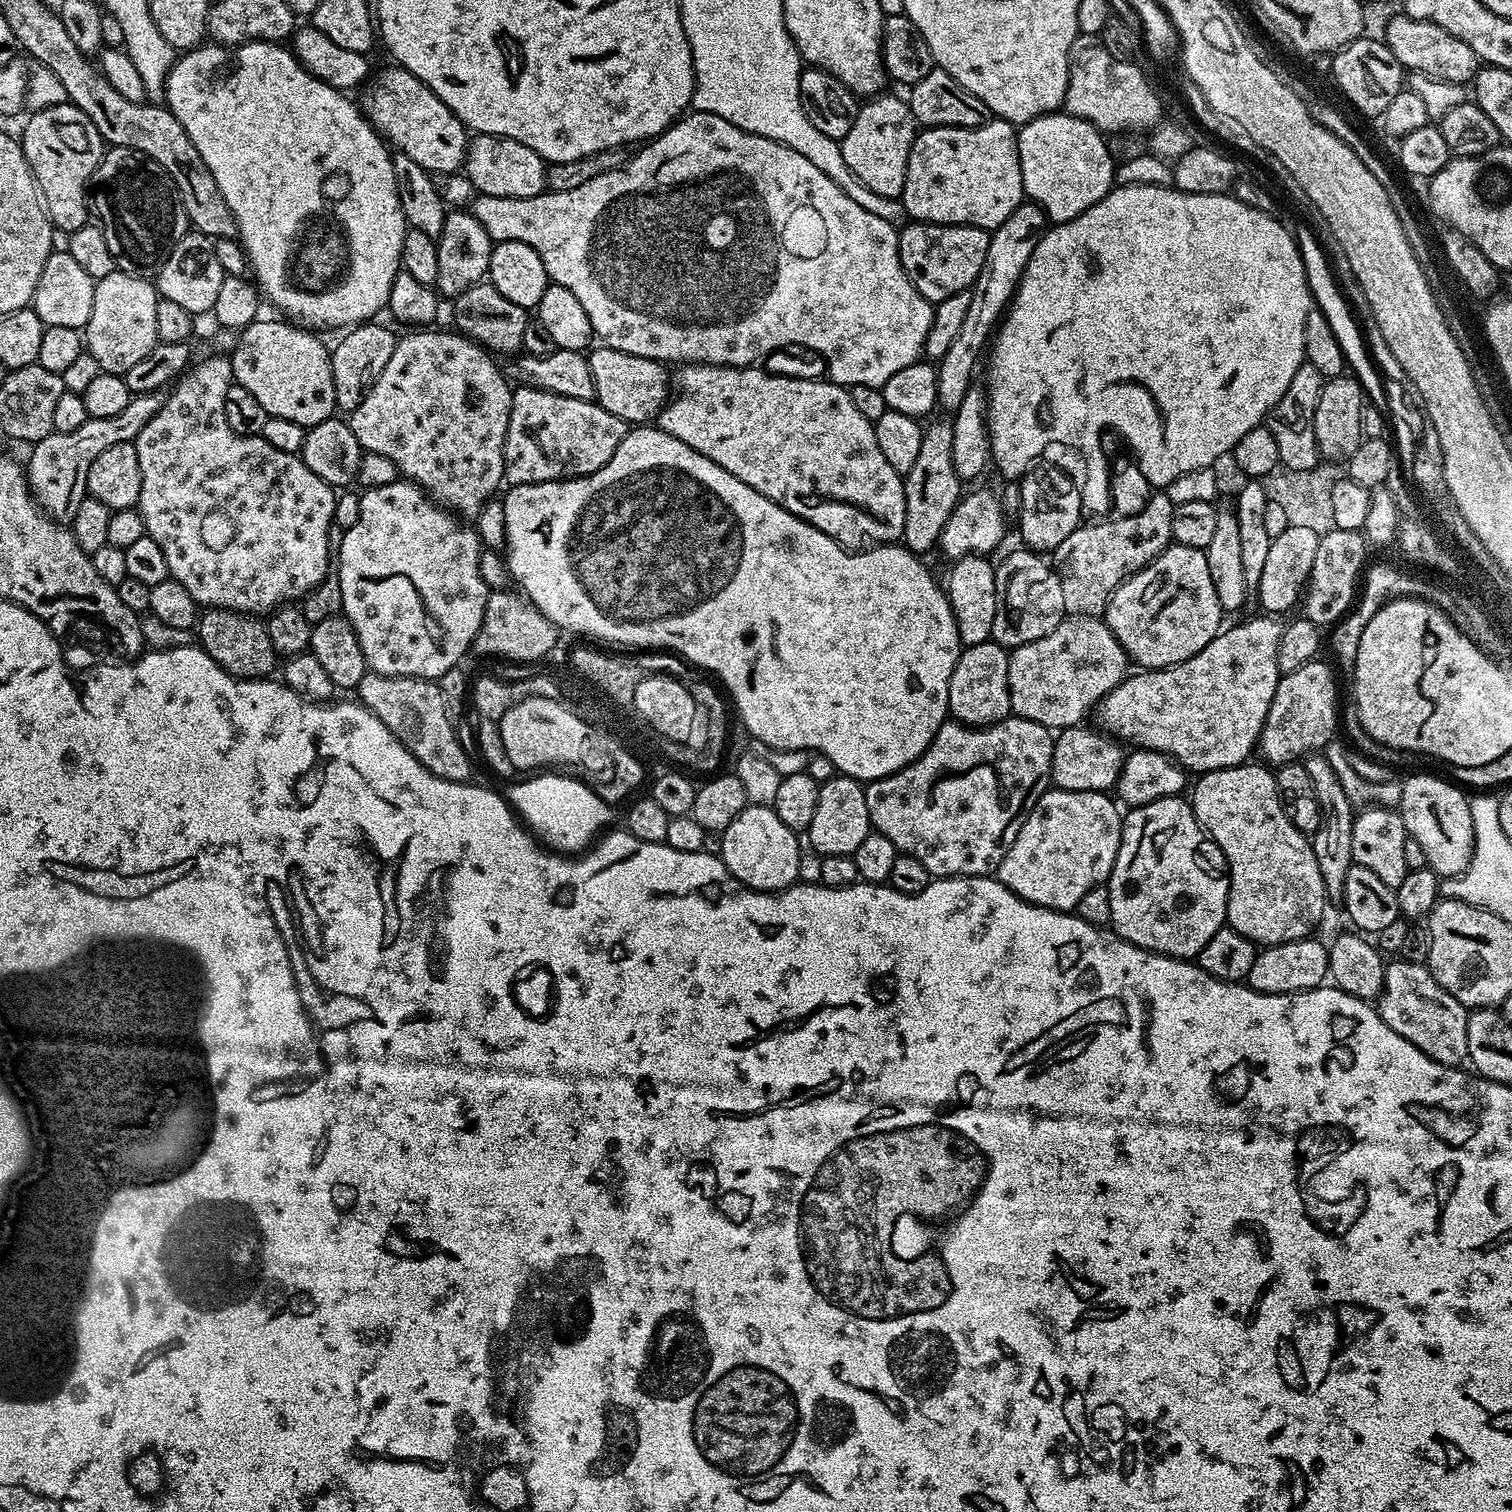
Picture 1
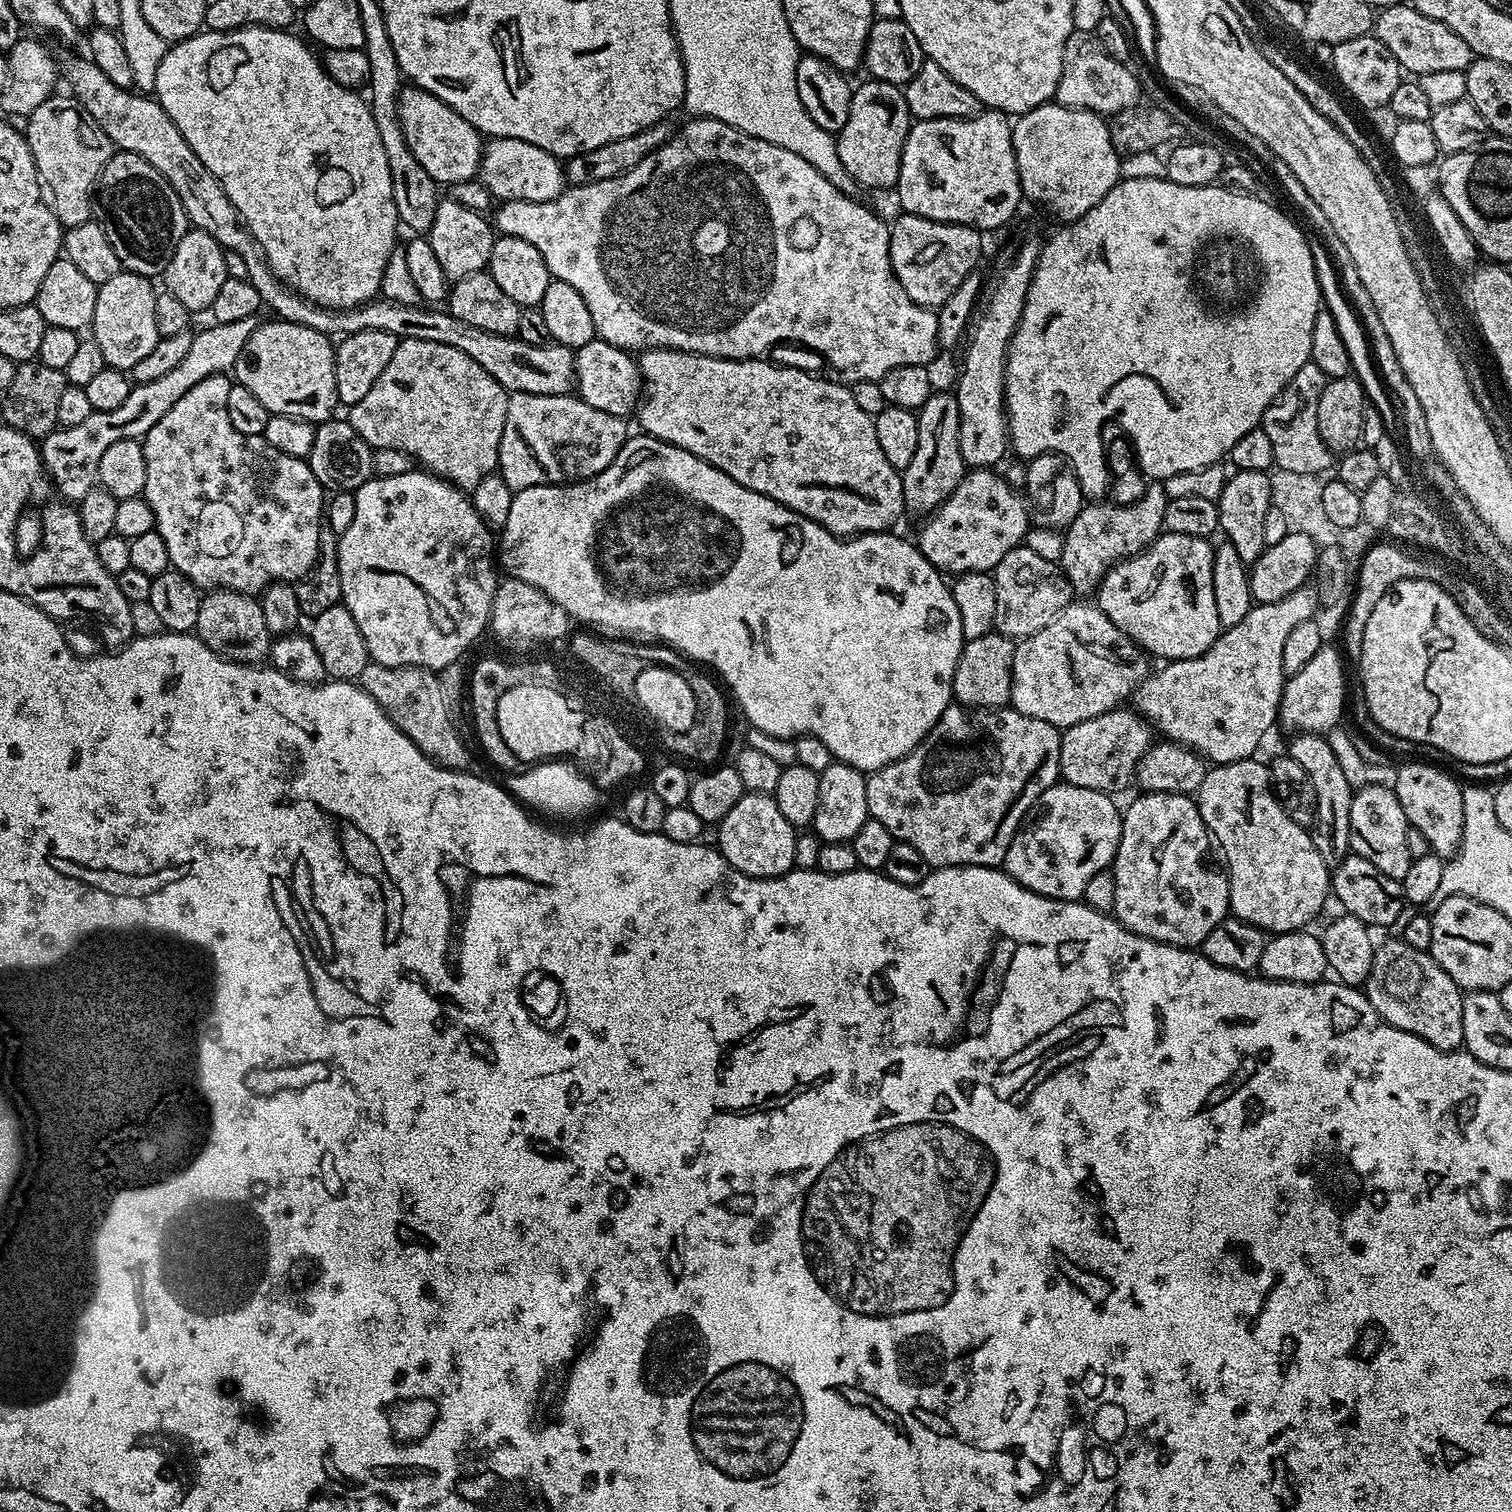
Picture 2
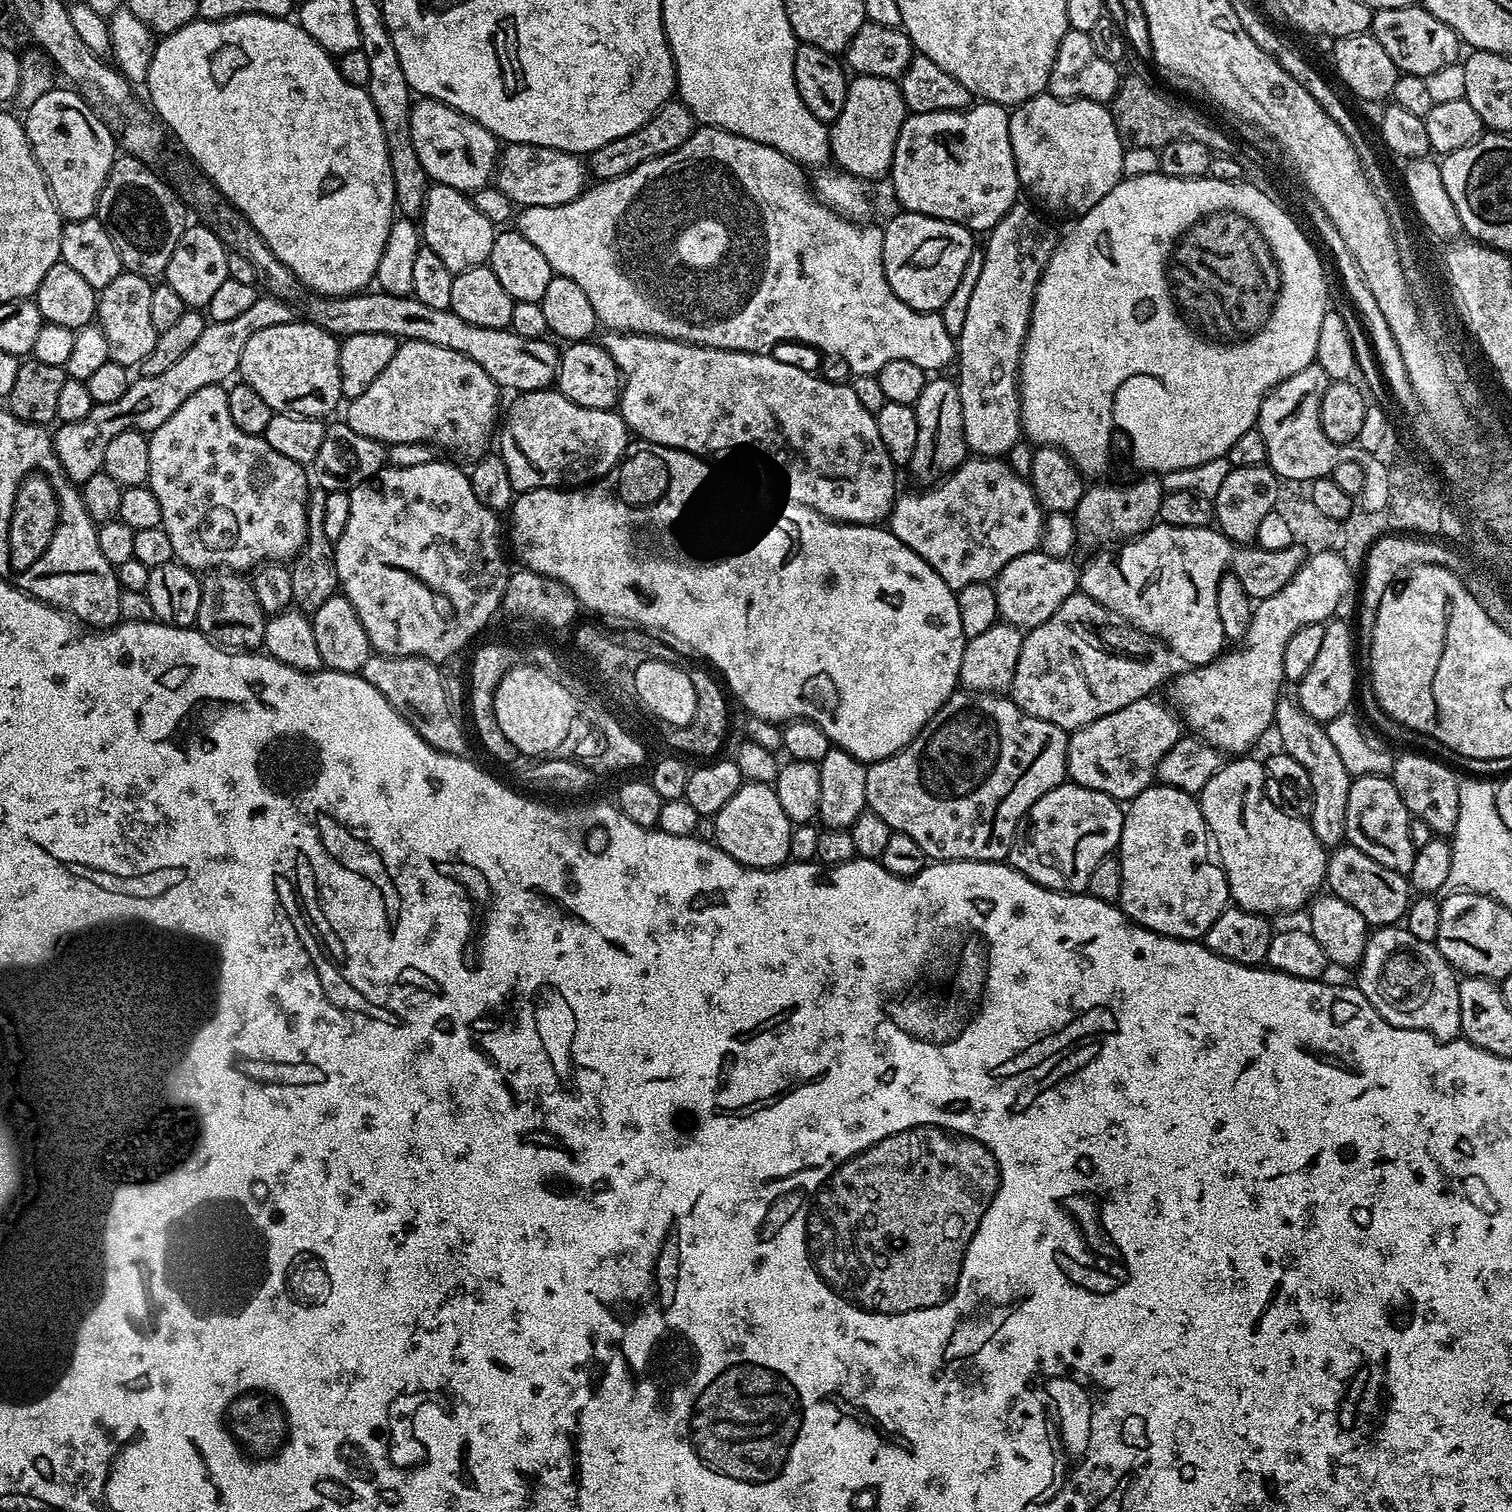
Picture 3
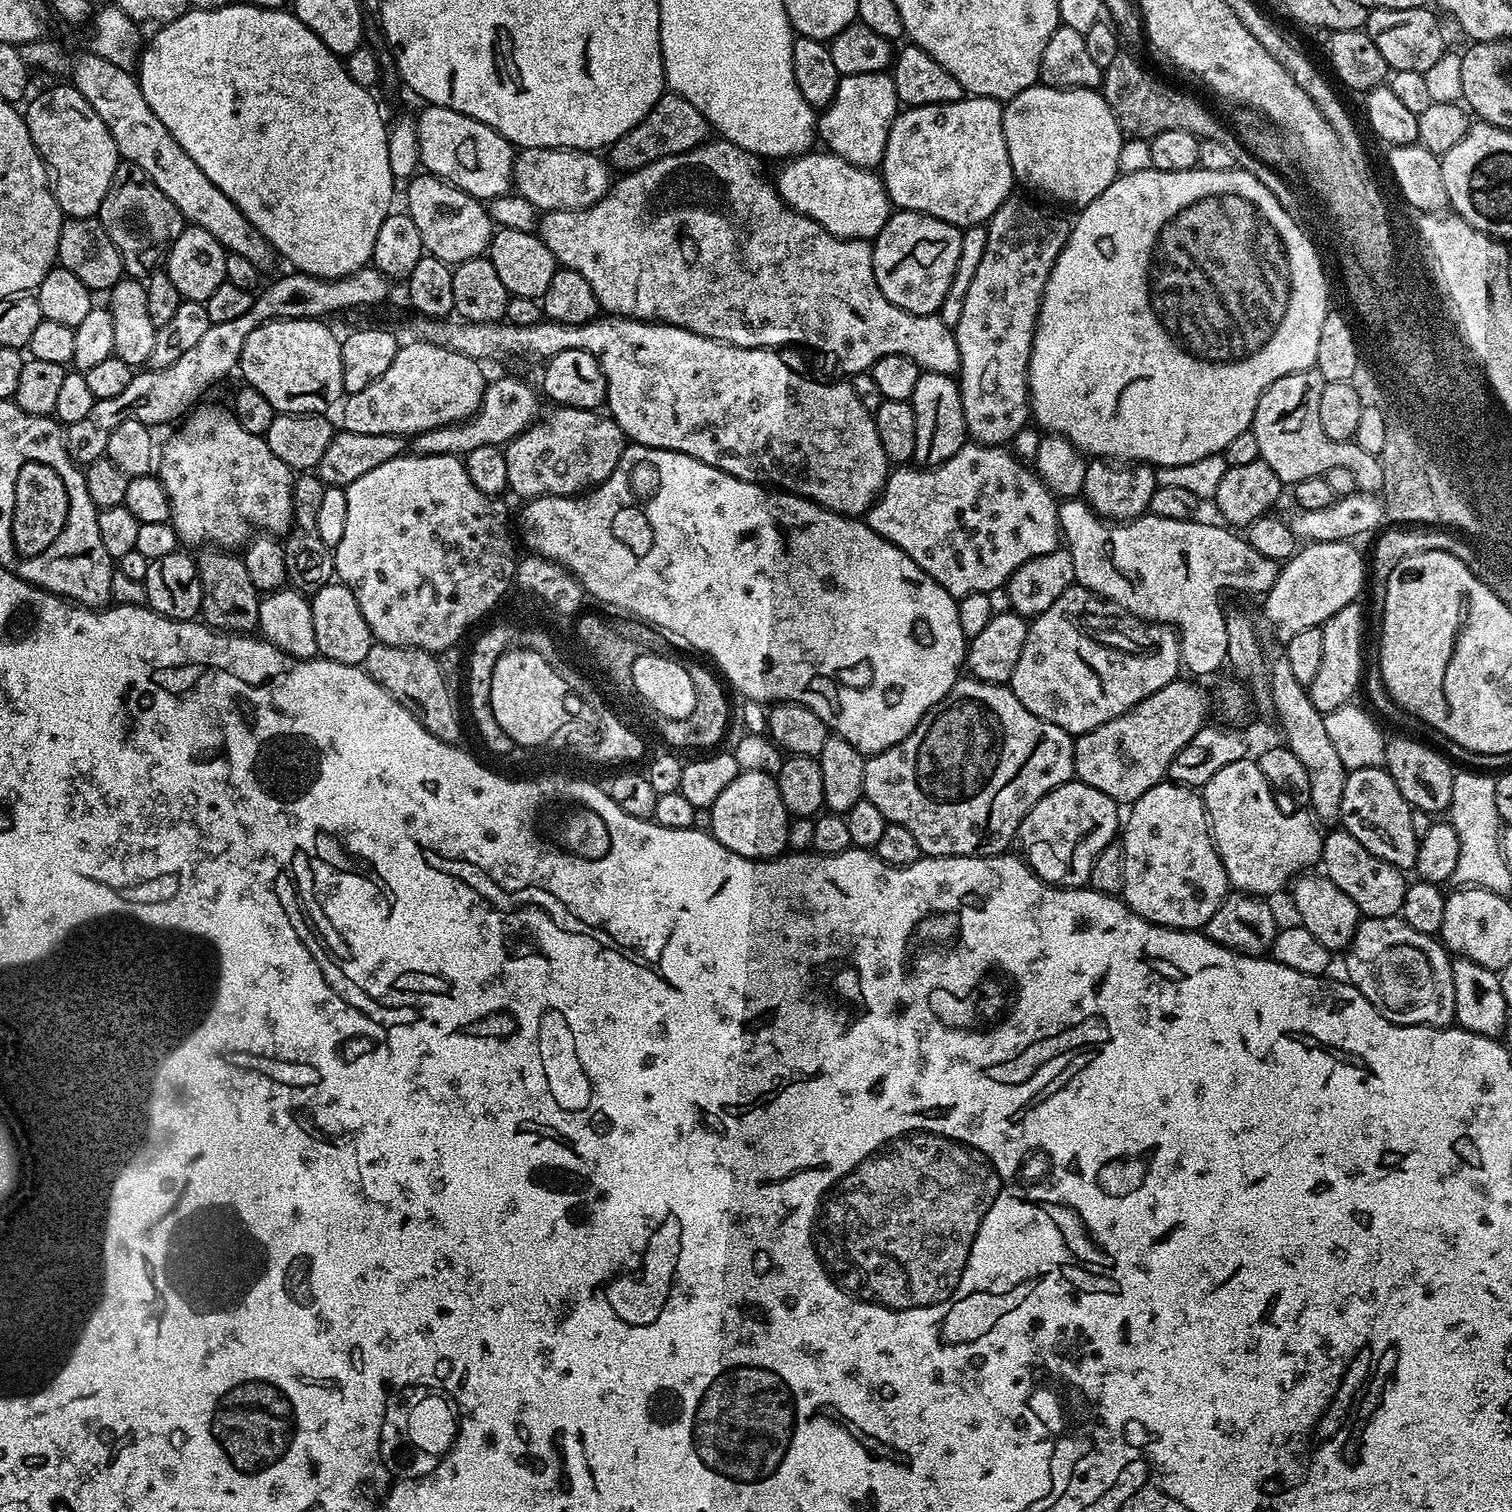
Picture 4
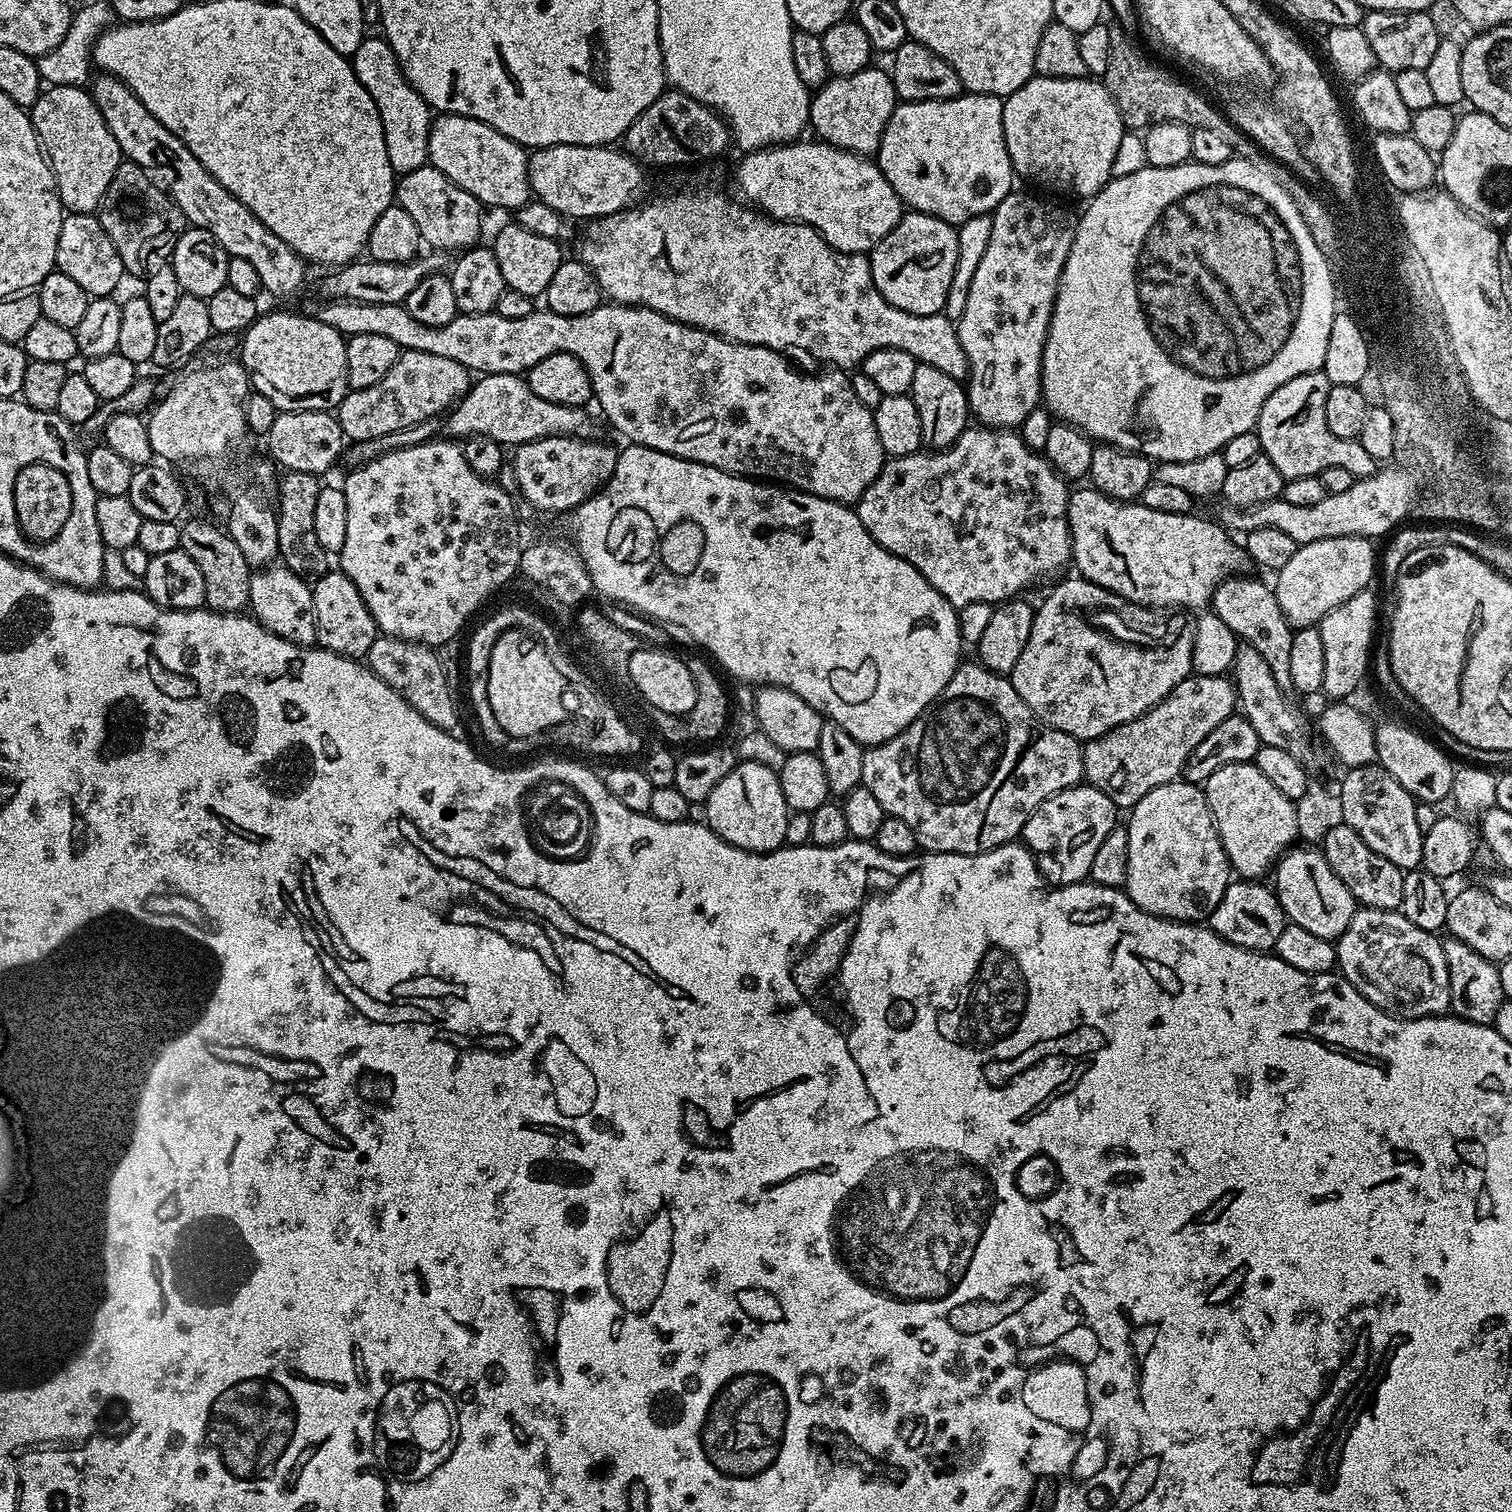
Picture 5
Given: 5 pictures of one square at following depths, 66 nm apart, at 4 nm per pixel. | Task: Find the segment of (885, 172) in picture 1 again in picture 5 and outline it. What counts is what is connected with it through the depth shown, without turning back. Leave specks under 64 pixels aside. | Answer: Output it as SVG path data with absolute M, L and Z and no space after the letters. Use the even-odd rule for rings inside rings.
M869 66L849 76L832 76L815 89L808 106L808 118L811 131L816 131L823 143L833 144L855 156L875 157L886 122L890 122L890 114L894 114L898 103L891 75L876 67Z

